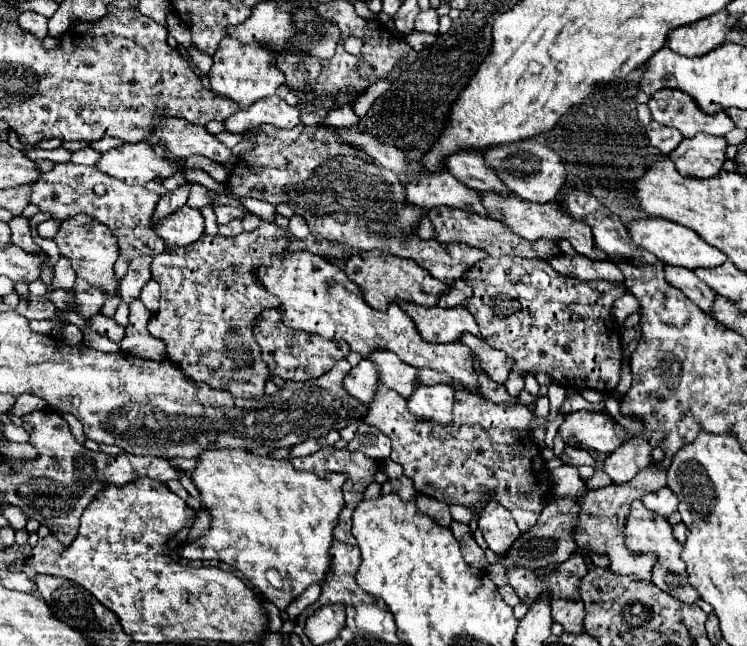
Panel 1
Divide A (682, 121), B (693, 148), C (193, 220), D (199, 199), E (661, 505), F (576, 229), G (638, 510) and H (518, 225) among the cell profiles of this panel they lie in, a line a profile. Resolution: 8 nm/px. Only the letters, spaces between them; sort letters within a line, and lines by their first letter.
A
B
C
D
E
F H
G

